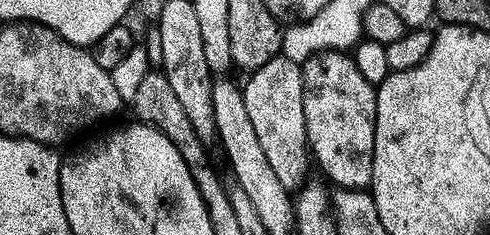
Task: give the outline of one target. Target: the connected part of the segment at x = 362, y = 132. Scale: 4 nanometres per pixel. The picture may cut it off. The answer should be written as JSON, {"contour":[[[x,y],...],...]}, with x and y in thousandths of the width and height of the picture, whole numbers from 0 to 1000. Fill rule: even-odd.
{"contour":[[[700,217],[637,234],[616,281],[614,323],[631,634],[645,706],[655,706],[653,740],[706,813],[747,809],[761,770],[769,370],[733,311],[718,230]]]}

